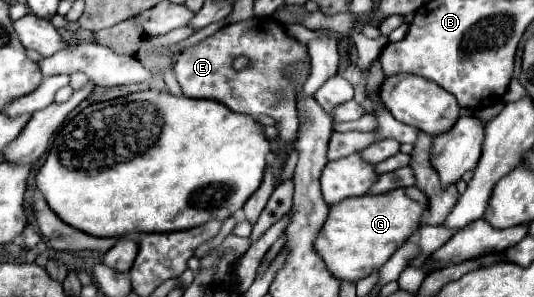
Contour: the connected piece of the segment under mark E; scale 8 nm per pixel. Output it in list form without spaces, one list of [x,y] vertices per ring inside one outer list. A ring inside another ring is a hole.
[[[251,18],[227,24],[213,36],[185,48],[177,56],[175,74],[183,94],[189,98],[211,98],[225,104],[233,112],[249,116],[265,114],[275,118],[279,138],[273,150],[277,150],[279,142],[293,140],[299,130],[299,112],[295,104],[297,90],[293,86],[293,78],[289,78],[285,70],[293,66],[293,62],[309,62],[305,46],[307,44],[289,36],[283,24],[275,18]],[[237,56],[247,56],[251,64],[243,70],[235,70],[233,60]]]

